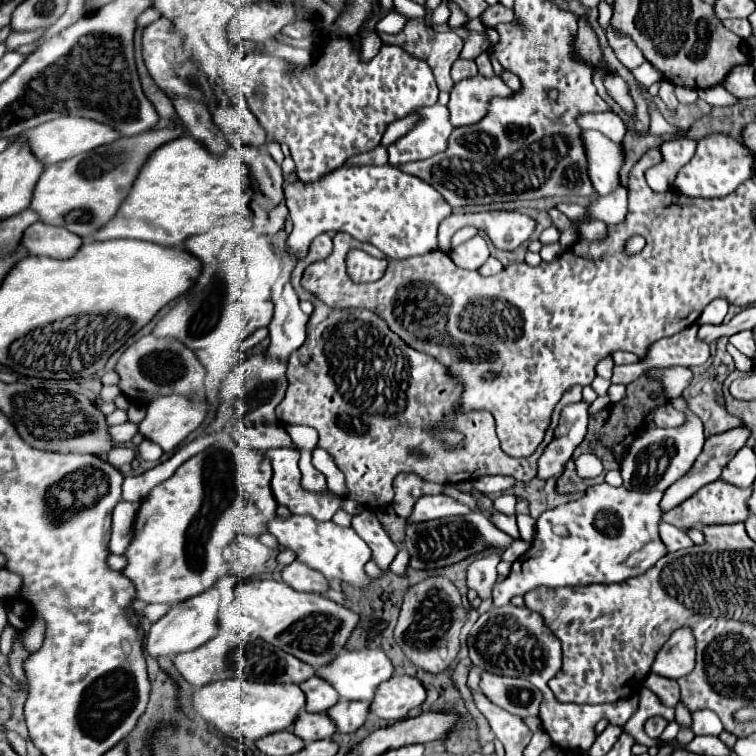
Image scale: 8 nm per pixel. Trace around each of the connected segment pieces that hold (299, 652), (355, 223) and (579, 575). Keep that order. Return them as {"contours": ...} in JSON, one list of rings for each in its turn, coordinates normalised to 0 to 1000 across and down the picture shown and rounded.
{"contours":[[[[336,767],[328,772],[315,772],[310,796],[299,807],[288,810],[291,833],[307,833],[307,836],[317,839],[325,836],[331,841],[337,840],[337,845],[349,844],[349,848],[378,860],[381,865],[389,865],[392,870],[397,870],[399,876],[407,876],[415,884],[431,881],[437,873],[444,870],[444,865],[455,857],[455,852],[471,825],[474,825],[474,815],[468,810],[463,810],[460,804],[442,799],[423,786],[405,786],[405,783],[386,780],[384,775],[378,775],[376,770],[368,770],[368,767]]],[[[450,220],[421,241],[386,241],[376,249],[389,302],[381,325],[394,341],[407,336],[410,320],[426,307],[460,307],[476,320],[505,331],[513,344],[537,344],[577,328],[579,296],[598,283],[593,267],[561,238],[524,220]]],[[[791,640],[791,643],[780,643],[775,648],[775,656],[767,659],[765,664],[754,664],[720,677],[709,688],[709,704],[698,730],[693,730],[677,746],[672,765],[653,775],[653,802],[669,802],[675,791],[690,788],[712,775],[735,778],[735,775],[810,772],[852,759],[881,733],[878,720],[873,717],[870,709],[870,696],[876,685],[870,664],[876,656],[877,652],[870,648],[828,648],[804,640]]]]}

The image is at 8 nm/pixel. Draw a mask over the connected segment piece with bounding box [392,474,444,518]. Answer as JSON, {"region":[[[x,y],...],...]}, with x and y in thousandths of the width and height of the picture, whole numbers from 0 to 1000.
{"region":[[[529,627],[524,635],[521,635],[521,648],[524,648],[524,656],[521,656],[521,675],[526,683],[532,685],[540,685],[545,680],[545,669],[548,664],[556,659],[556,656],[563,656],[563,653],[582,653],[587,646],[587,640],[571,640],[571,638],[561,638],[558,632],[553,630],[545,630],[545,627]]]}

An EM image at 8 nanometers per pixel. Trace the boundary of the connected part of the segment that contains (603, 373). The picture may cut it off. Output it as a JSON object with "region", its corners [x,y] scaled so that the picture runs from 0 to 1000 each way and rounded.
{"region":[[[803,471],[788,483],[788,496],[807,503],[811,495],[811,487],[812,478],[808,471]]]}

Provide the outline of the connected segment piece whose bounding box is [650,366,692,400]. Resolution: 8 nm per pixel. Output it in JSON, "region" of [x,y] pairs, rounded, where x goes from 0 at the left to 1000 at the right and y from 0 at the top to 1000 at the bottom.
{"region":[[[878,487],[878,489],[862,489],[860,497],[870,500],[876,505],[876,511],[881,513],[881,524],[897,526],[902,521],[902,516],[913,508],[915,503],[915,492],[913,487]]]}

